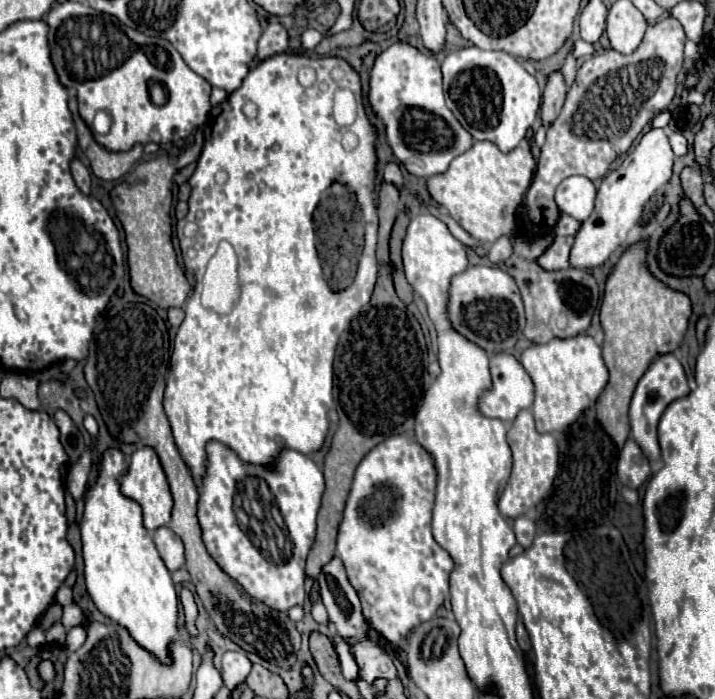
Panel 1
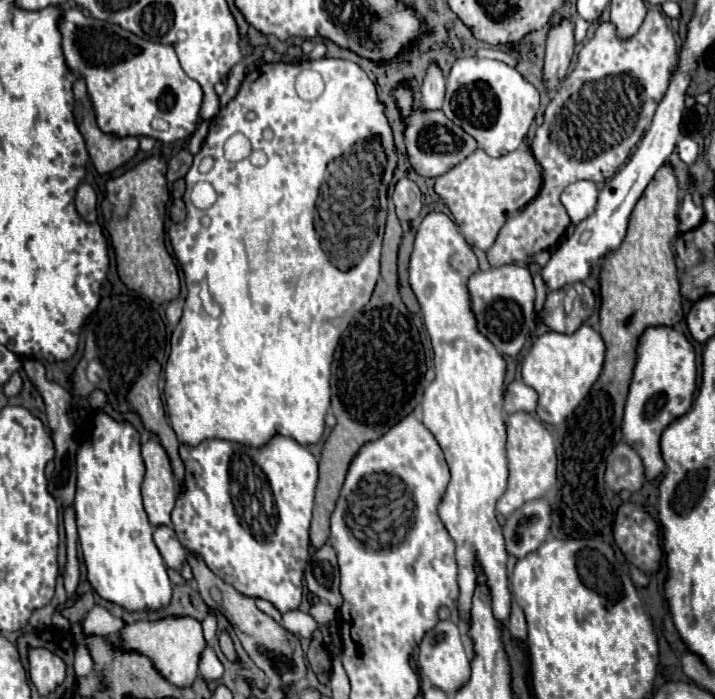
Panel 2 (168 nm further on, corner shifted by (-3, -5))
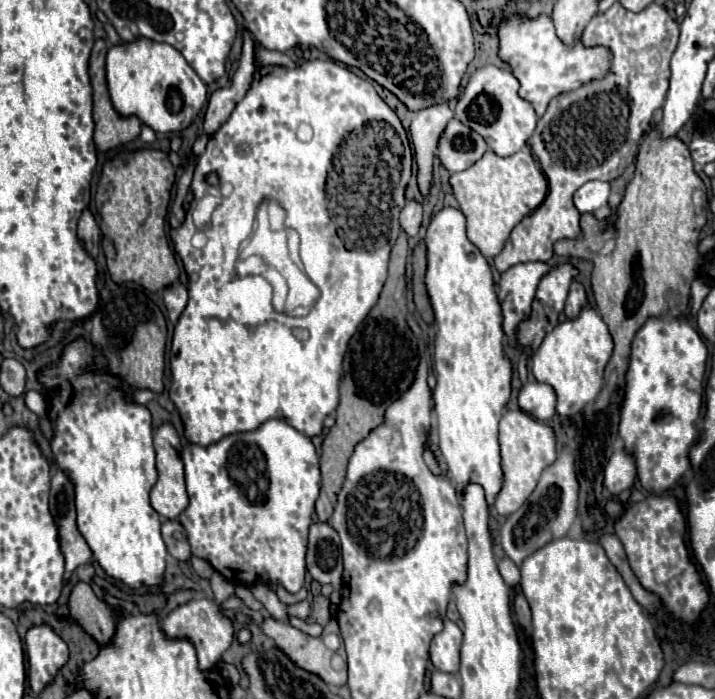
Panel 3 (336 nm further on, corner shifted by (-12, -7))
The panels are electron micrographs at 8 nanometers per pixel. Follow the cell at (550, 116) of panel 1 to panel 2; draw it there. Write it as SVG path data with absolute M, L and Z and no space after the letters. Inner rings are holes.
M563 18L559 24L549 28L545 42L545 82L551 92L555 92L555 88L559 88L561 80L565 78L573 54L573 22L569 18Z

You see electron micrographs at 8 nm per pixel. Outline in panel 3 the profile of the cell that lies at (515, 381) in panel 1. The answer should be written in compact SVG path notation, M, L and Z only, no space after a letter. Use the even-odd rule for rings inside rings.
M526 382L518 394L518 404L530 416L538 420L550 420L554 416L556 394L548 384Z

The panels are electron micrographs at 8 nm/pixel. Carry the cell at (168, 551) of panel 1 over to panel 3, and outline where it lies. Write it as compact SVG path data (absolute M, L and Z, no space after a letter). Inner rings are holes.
M164 520L162 522L162 538L166 542L166 548L170 552L170 556L174 556L178 562L188 562L192 552L190 552L190 544L186 540L186 532L180 526L178 520Z

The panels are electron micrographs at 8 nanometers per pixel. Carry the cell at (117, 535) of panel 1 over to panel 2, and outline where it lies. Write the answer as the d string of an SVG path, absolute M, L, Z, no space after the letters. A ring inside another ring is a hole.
M89 412L85 422L77 426L77 492L75 492L75 518L79 530L79 542L83 560L87 566L87 578L101 598L111 600L127 610L157 610L171 600L171 582L165 562L153 542L153 526L147 520L141 502L141 482L145 476L145 464L141 458L139 432L129 422L119 422L105 412Z

